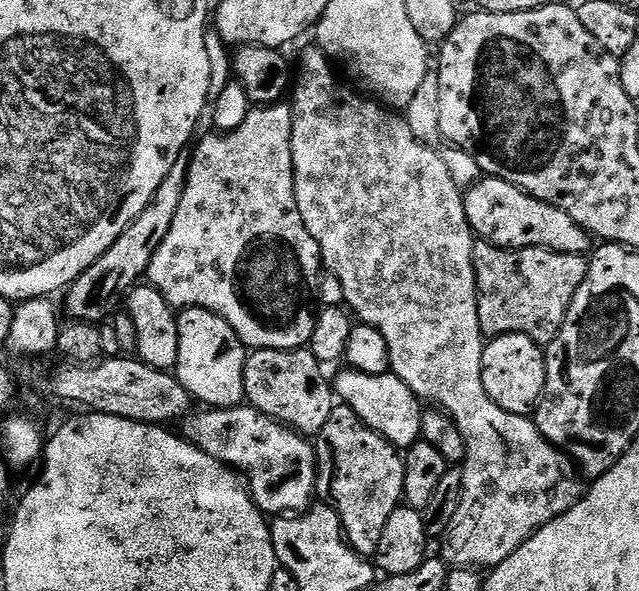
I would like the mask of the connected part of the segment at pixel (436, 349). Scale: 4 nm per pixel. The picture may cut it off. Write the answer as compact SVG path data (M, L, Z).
M319 46L311 47L301 54L300 64L298 60L298 79L295 81L294 91L290 96L292 106L292 161L294 162L294 190L298 202L298 214L302 214L302 222L306 226L306 230L310 230L310 238L314 238L314 242L318 242L323 267L331 275L336 276L338 282L342 282L344 304L350 309L351 315L361 324L374 326L380 331L382 338L386 338L386 350L390 350L392 375L402 382L406 382L406 386L410 386L410 390L415 396L420 397L421 401L431 402L441 412L446 413L458 426L458 430L462 434L462 442L466 442L466 458L462 465L464 493L462 494L462 503L458 505L458 514L454 514L454 522L450 522L448 531L443 537L444 553L442 553L442 559L445 564L452 568L491 570L498 567L502 562L506 562L506 558L510 558L510 554L514 554L514 550L518 550L518 546L525 544L539 528L546 526L546 522L550 522L555 516L566 514L566 510L570 510L580 501L582 487L580 488L581 477L578 475L577 465L568 453L561 448L555 448L541 434L535 419L510 414L510 410L502 410L502 406L498 406L498 402L494 402L490 398L490 394L486 394L486 386L482 386L482 354L484 353L486 337L480 333L480 323L478 322L476 271L472 261L474 233L466 218L462 190L456 185L454 178L450 178L450 170L446 170L446 162L442 162L442 158L433 148L426 147L414 138L414 130L410 130L407 119L399 111L387 107L367 95L364 95L365 97L359 96L354 89L340 84L339 78L336 77L337 69L334 67L333 61L324 55Z

